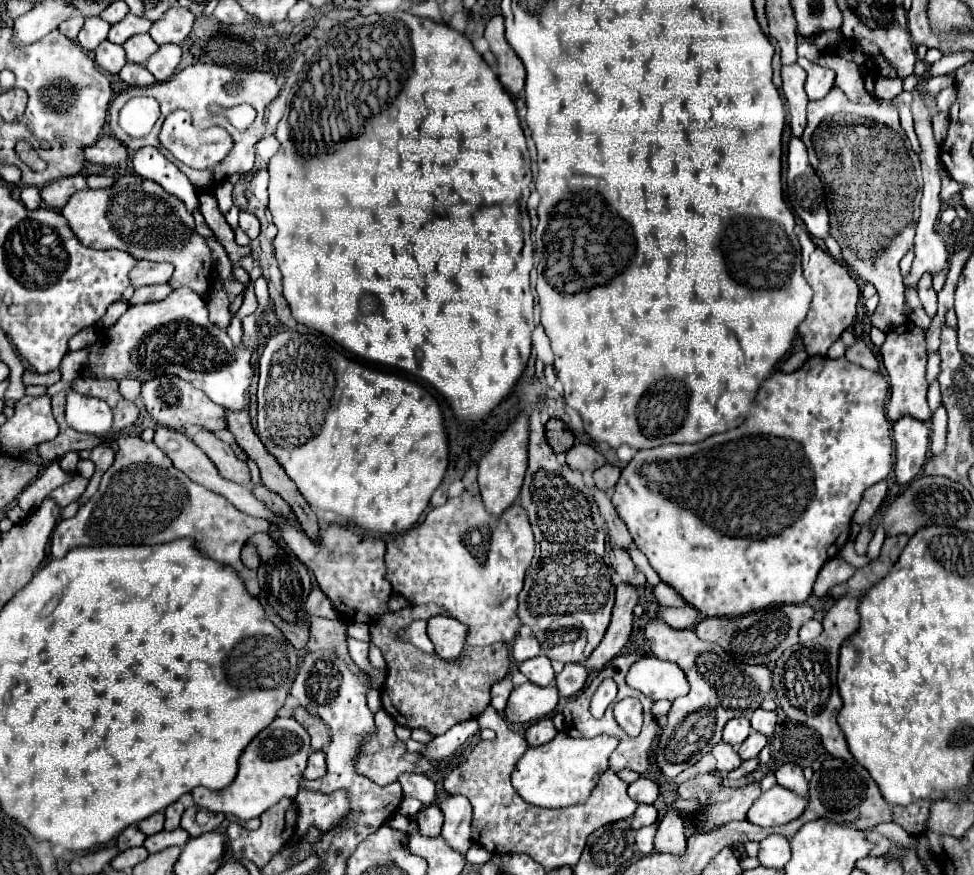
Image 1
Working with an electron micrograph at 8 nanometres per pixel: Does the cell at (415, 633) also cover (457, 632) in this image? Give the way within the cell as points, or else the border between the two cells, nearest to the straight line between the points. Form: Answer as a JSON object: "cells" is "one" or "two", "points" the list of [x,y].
{"cells":"two","points":[[427,621],[427,633],[429,634],[429,639],[431,639],[431,641],[433,642],[434,652]]}

